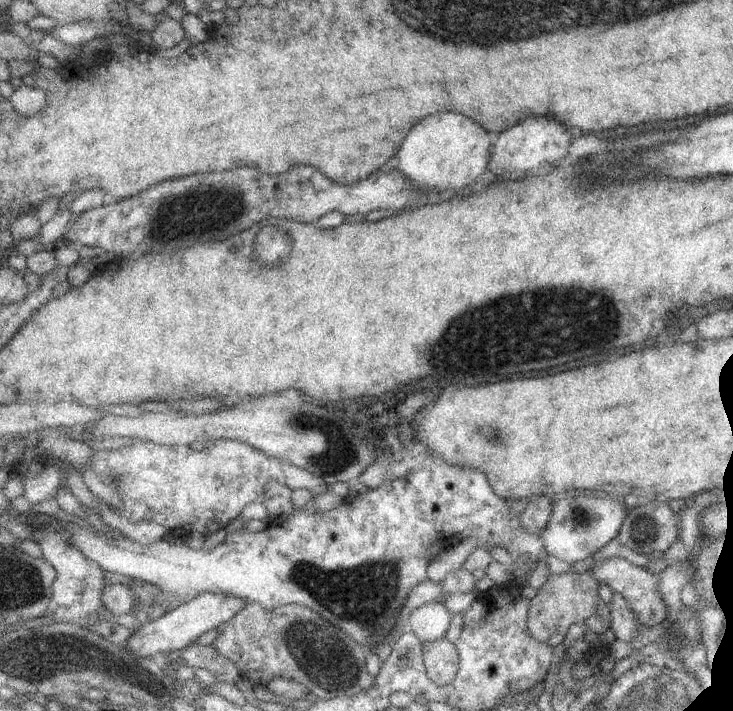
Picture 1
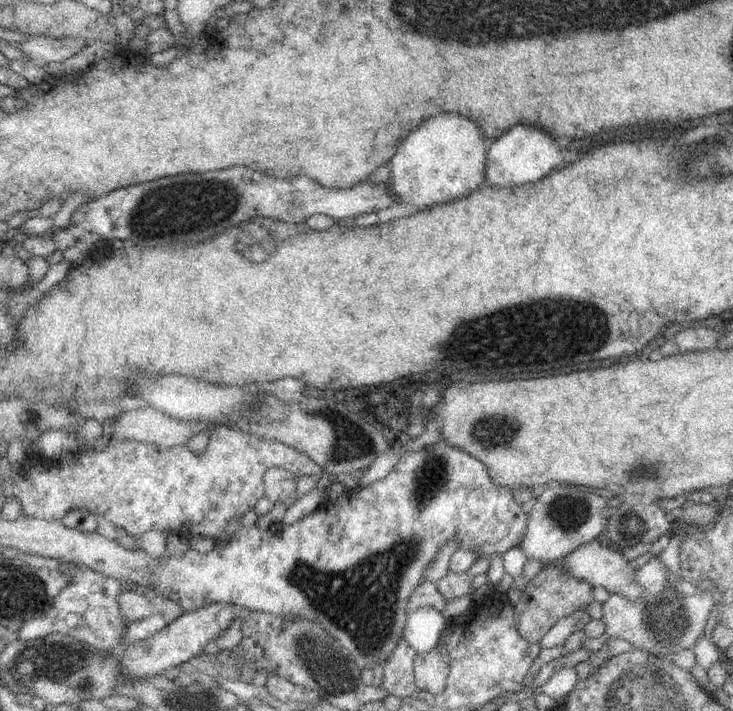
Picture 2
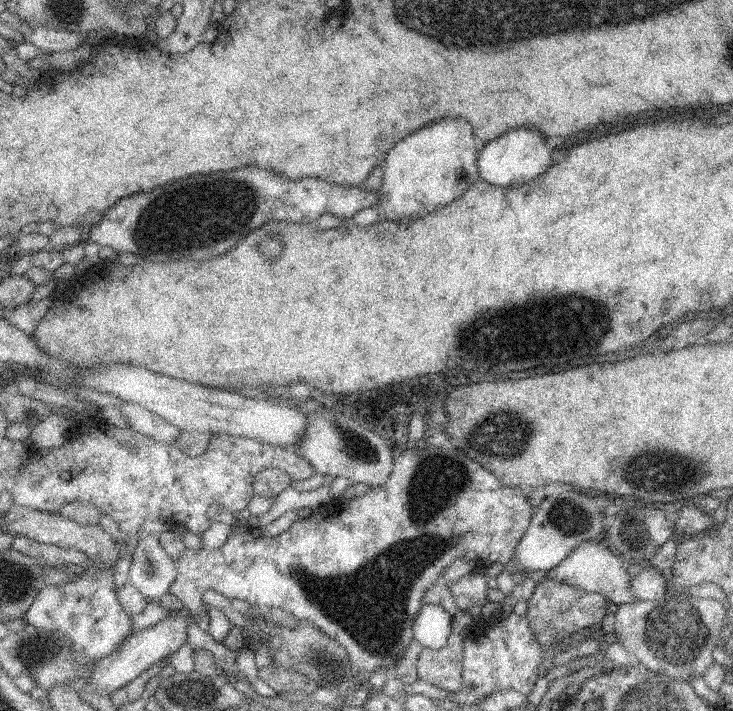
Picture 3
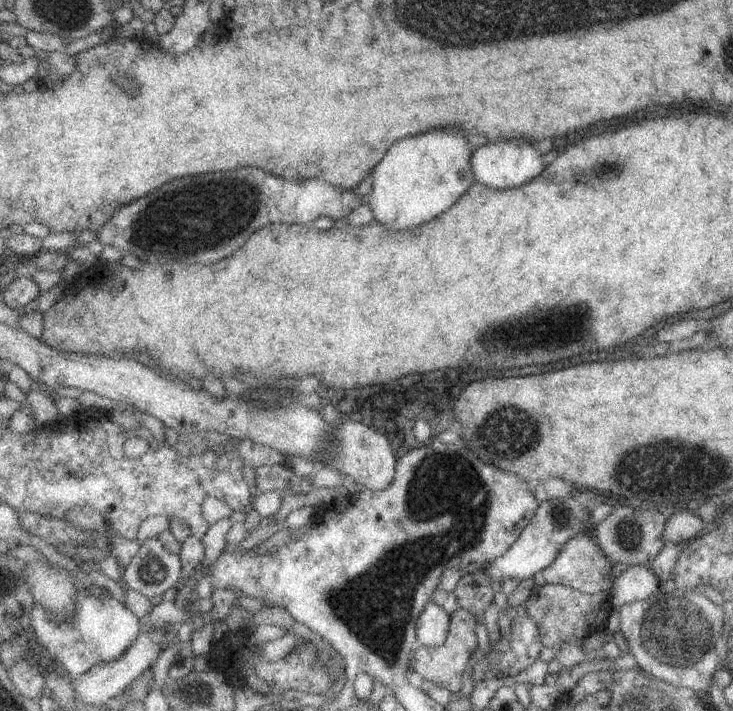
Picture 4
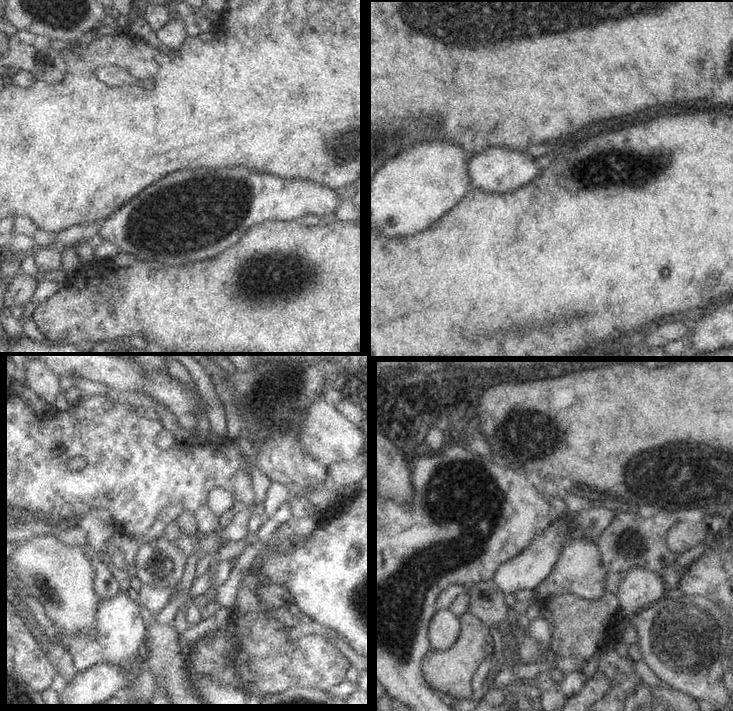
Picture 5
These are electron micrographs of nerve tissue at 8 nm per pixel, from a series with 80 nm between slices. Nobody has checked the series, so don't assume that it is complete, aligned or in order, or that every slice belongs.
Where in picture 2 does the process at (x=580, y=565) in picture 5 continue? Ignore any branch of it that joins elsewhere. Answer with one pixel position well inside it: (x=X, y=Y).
(x=603, y=567)

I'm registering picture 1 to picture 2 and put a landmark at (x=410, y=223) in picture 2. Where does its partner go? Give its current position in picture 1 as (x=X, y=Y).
(x=408, y=218)

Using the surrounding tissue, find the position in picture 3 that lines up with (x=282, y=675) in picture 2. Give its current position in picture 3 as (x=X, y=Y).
(x=275, y=667)

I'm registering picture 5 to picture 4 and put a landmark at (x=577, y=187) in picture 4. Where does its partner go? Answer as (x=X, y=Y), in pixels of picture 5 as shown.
(x=581, y=188)

